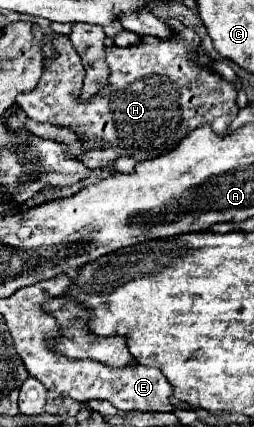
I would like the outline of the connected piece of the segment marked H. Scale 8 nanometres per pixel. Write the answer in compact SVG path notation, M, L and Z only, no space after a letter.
M168 19L166 23L176 29L176 37L168 41L142 37L136 47L122 49L112 45L106 49L110 83L88 103L78 101L84 79L82 61L70 39L66 35L56 35L54 49L58 55L48 59L48 65L44 65L44 73L36 89L16 97L16 105L20 105L34 121L64 125L76 131L86 149L86 155L80 157L80 161L92 169L120 157L146 161L166 155L188 133L202 125L210 125L216 135L226 135L228 125L238 115L236 87L214 71L196 69L186 51L190 45L188 39L198 39L198 35L178 19Z

